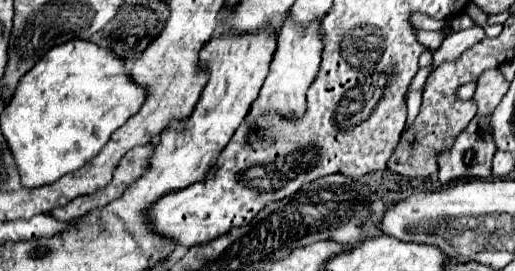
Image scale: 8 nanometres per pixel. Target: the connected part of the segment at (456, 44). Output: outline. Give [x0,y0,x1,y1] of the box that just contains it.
[433,24,485,68]

